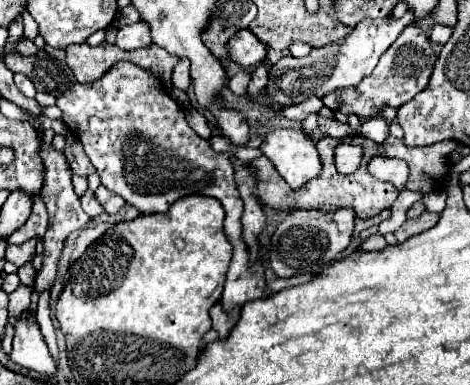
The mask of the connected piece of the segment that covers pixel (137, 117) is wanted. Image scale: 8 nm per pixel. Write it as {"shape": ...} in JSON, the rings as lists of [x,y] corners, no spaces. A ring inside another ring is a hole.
{"shape":[[[117,63],[95,83],[75,83],[57,97],[63,121],[83,143],[83,149],[111,193],[121,195],[141,213],[167,213],[169,205],[185,195],[209,195],[225,207],[225,235],[233,245],[233,259],[223,289],[223,309],[229,313],[247,301],[265,295],[263,265],[249,267],[247,247],[241,239],[243,201],[233,181],[233,165],[225,153],[215,153],[185,121],[185,113],[163,89],[161,81],[133,63]]]}

